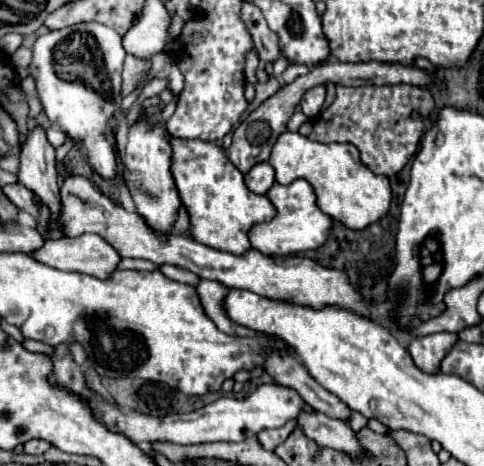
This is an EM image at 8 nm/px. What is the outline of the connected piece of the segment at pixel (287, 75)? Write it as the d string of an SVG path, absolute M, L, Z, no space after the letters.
M290 64L290 66L282 72L282 80L284 80L284 84L290 84L290 82L294 82L298 76L304 76L304 74L308 74L308 72L310 72L310 68L308 68L308 66Z

